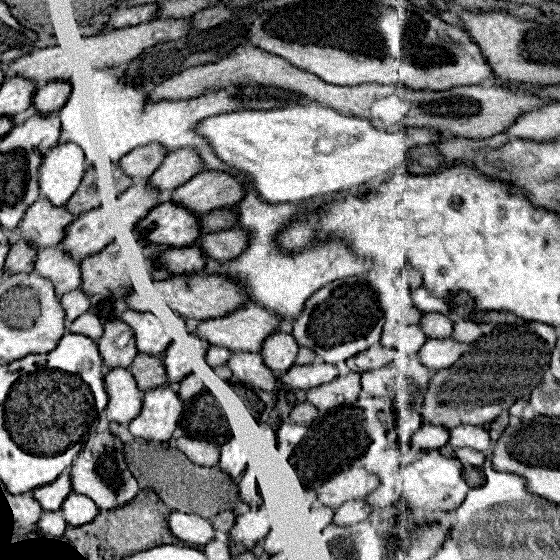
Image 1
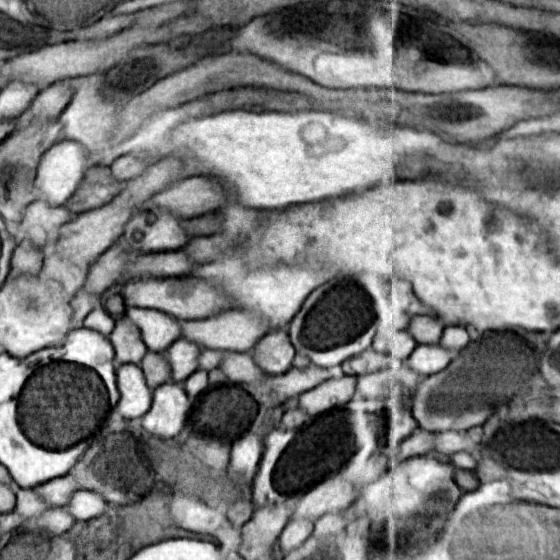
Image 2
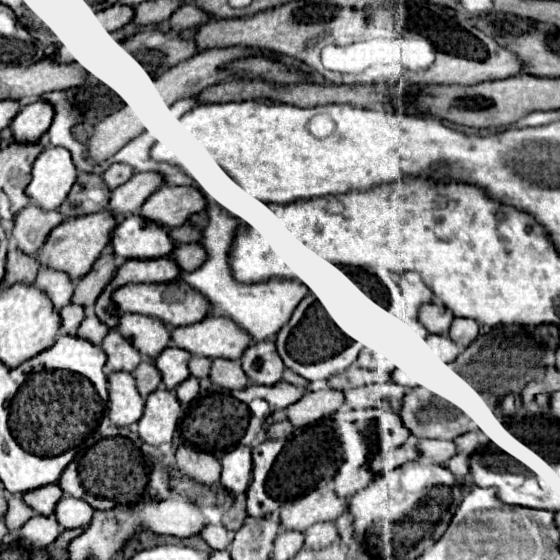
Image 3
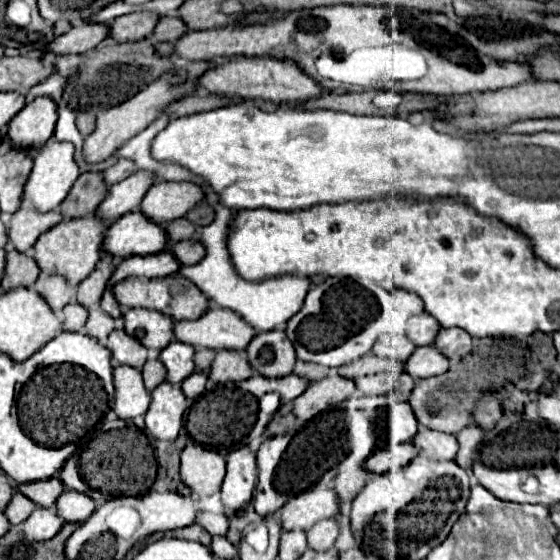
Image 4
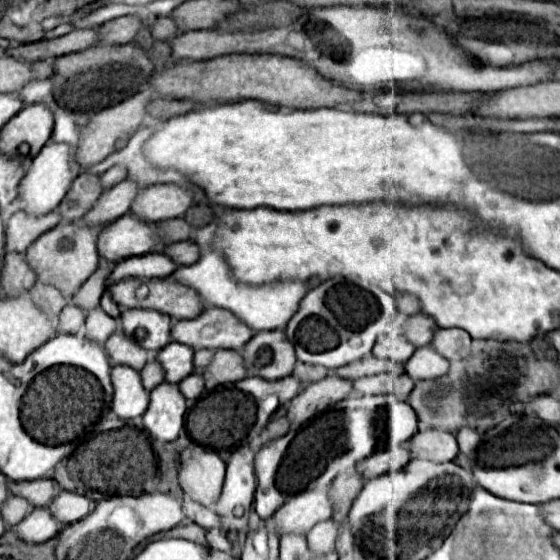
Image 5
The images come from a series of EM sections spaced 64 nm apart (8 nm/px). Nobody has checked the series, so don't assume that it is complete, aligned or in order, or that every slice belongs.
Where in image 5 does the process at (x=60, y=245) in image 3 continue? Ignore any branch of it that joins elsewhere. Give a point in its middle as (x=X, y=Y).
(x=66, y=257)

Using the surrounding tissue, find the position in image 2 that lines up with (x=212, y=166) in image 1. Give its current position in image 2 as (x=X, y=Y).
(x=205, y=169)

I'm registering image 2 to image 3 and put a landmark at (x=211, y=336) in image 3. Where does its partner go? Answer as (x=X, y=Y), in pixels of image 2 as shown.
(x=218, y=329)

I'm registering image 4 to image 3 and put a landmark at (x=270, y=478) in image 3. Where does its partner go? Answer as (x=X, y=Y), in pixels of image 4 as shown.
(x=277, y=471)

